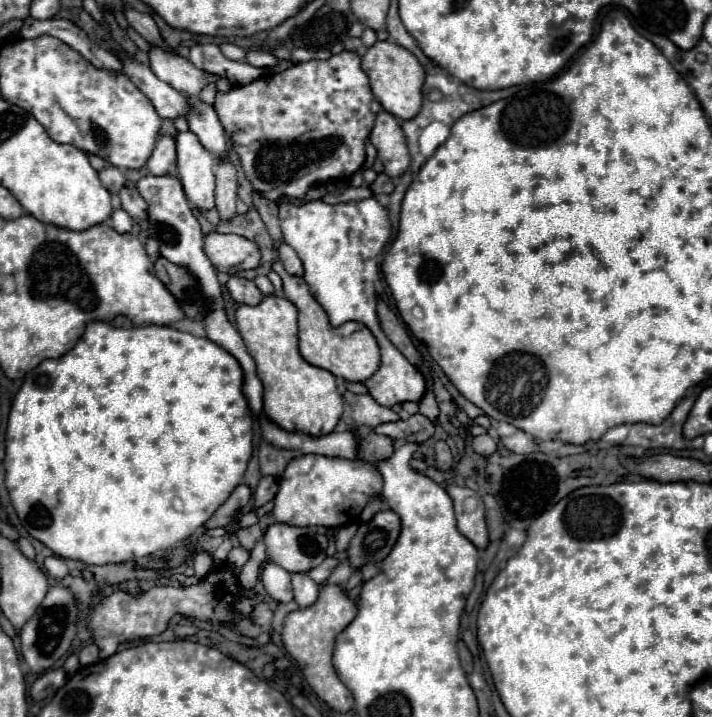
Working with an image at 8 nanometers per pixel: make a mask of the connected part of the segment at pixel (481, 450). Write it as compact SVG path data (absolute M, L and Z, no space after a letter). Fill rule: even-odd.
M481 434L481 436L471 438L471 446L481 456L491 456L497 450L497 444L495 444L495 440L489 434Z

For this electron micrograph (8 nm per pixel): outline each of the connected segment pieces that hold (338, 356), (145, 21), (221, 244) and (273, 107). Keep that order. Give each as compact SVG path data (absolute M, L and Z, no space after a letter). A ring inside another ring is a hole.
M281 240L275 242L275 260L273 260L273 270L283 278L283 292L285 298L291 300L297 310L299 310L299 352L301 356L319 368L325 368L329 372L333 372L339 378L345 378L347 382L365 382L367 378L371 378L379 364L381 364L381 352L379 352L379 344L373 338L371 330L359 322L347 322L343 326L331 326L329 318L325 314L325 310L317 304L317 300L311 296L309 286L305 284L303 278L291 276L283 270L283 264L279 262L277 250L281 246Z
M127 6L123 12L125 12L127 22L129 22L151 46L165 46L165 48L169 48L169 46L163 42L157 26L155 26L155 22L153 22L153 18L151 18L149 14L143 14L143 12L139 12L139 10L135 10L135 8L129 8L129 6Z
M207 234L205 254L217 270L227 274L237 274L261 266L261 252L257 244L237 234Z
M343 50L329 60L309 60L251 84L233 86L229 92L217 92L213 106L223 128L231 136L231 148L239 156L247 180L263 196L281 198L289 196L289 182L317 170L323 164L331 164L333 160L343 162L343 176L351 176L361 168L365 162L365 140L369 138L375 122L375 114L369 108L371 100L373 94L369 78L365 80L359 54Z

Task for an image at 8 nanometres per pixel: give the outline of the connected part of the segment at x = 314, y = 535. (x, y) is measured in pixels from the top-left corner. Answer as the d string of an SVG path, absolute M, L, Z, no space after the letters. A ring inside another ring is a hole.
M271 524L269 530L265 532L265 544L267 544L267 556L271 562L279 564L287 572L309 572L317 568L325 560L325 550L327 550L327 536L323 534L323 528L317 526L285 526L285 524Z

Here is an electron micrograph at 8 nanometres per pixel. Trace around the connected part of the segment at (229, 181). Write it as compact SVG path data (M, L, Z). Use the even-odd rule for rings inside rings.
M225 158L219 160L215 170L215 204L221 220L229 220L237 214L235 200L237 200L237 170L235 164L229 158Z

